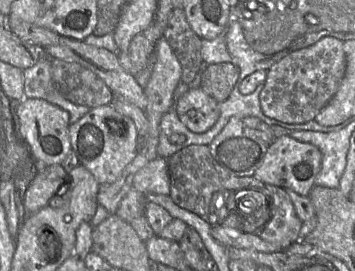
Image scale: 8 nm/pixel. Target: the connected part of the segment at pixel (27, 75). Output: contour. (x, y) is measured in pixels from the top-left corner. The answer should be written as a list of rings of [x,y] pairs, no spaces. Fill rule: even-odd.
[[[42,57],[35,66],[23,70],[24,98],[43,99],[67,111],[70,125],[86,115],[90,108],[65,99],[56,88],[51,74],[52,58]]]

